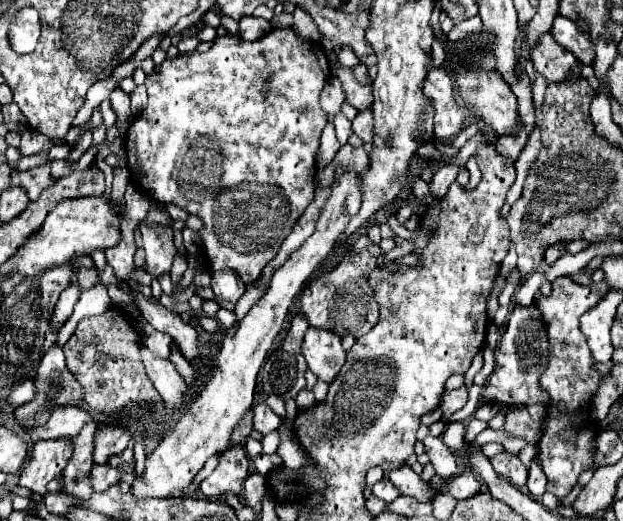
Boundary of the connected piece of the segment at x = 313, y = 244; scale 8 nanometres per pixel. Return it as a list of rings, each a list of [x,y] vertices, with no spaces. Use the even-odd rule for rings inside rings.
[[[348,170],[340,182],[334,186],[328,202],[322,208],[322,214],[316,222],[314,234],[288,258],[284,266],[280,266],[266,290],[266,294],[248,310],[244,320],[240,322],[238,330],[230,332],[222,340],[222,350],[218,358],[218,366],[206,384],[206,388],[198,394],[198,398],[188,406],[184,416],[176,422],[174,430],[164,436],[164,440],[158,444],[158,448],[146,458],[146,470],[144,478],[138,478],[132,486],[132,494],[138,498],[158,496],[168,498],[172,490],[186,488],[194,474],[202,470],[204,462],[216,454],[218,450],[228,450],[228,438],[234,426],[242,420],[244,412],[250,410],[254,400],[254,386],[258,378],[258,370],[272,348],[272,342],[276,334],[280,332],[280,326],[286,318],[286,312],[294,300],[294,296],[300,292],[302,284],[312,276],[312,272],[318,268],[318,264],[330,254],[336,238],[346,228],[346,222],[352,214],[358,212],[360,206],[360,182],[358,174]]]

